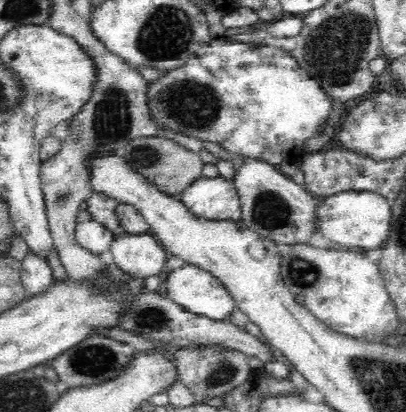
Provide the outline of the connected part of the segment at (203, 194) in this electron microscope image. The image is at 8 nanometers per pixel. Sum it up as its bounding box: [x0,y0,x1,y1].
[179,175,240,219]

